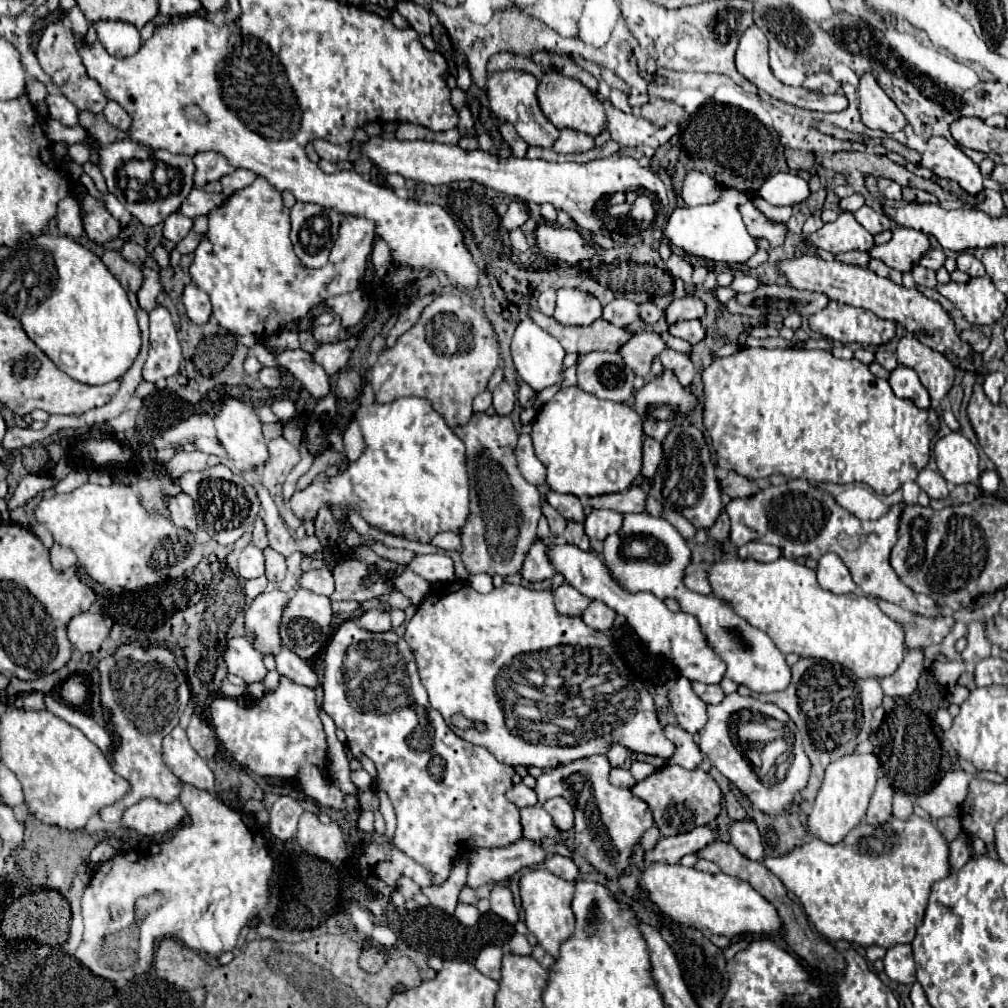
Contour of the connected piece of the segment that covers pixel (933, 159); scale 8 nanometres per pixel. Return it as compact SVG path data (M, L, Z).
M944 137L928 139L920 165L930 169L938 177L956 181L970 195L978 195L984 189L978 165L972 159L968 159L960 147L948 143Z

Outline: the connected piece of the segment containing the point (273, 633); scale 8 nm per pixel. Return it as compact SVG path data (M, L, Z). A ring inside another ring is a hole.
M278 589L264 591L244 613L244 635L256 651L262 651L262 655L276 655L282 647L278 625L286 601L288 595Z

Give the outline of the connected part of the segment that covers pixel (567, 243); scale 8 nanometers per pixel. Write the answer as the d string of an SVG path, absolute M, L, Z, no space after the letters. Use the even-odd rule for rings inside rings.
M558 225L536 227L536 243L548 261L560 261L568 269L574 269L582 261L592 259L596 253L596 247L584 243L578 231L564 229Z

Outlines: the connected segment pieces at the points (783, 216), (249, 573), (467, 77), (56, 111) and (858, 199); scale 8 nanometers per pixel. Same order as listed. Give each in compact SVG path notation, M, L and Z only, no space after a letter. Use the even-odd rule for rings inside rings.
M754 197L752 203L754 203L754 207L758 207L758 211L762 211L766 215L766 219L774 219L774 223L788 223L788 219L792 215L792 207L774 207L774 205L766 203L762 197Z
M252 543L240 553L240 559L238 559L238 575L242 579L254 579L254 577L264 575L264 555Z
M462 63L458 67L458 87L468 91L470 85L472 85L472 75L470 75L470 69L468 69L468 63Z
M48 95L46 103L48 103L52 119L62 121L62 125L66 127L78 125L78 109L64 95Z
M852 193L850 197L846 197L846 199L842 199L842 201L840 201L842 211L846 209L846 211L850 211L850 213L858 211L862 205L864 205L864 197L862 197L860 193Z

